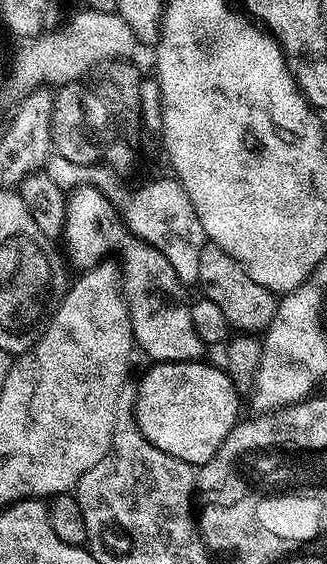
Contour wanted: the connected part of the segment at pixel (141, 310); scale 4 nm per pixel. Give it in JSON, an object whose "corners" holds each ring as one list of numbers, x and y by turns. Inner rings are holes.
{"corners":[[133,242,126,248,124,263,124,295,130,306,130,325,134,331,135,345,151,361,160,364,192,364,203,359,208,346,196,334,192,326,190,304,173,300,184,292,184,285,178,281,168,260,155,248,141,242]]}

